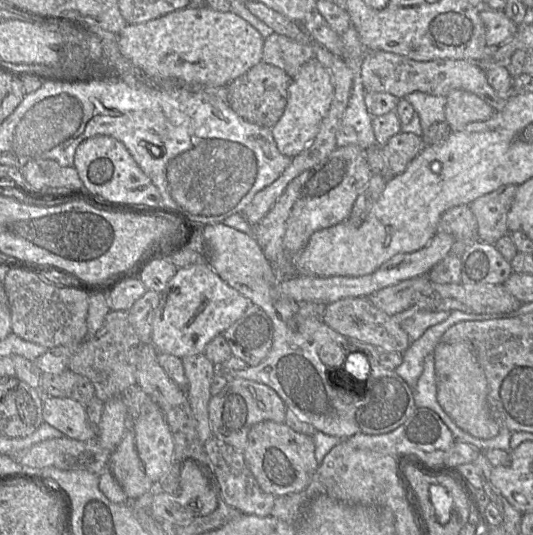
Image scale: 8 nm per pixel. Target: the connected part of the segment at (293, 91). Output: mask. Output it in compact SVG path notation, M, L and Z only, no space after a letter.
M315 58L305 63L291 80L284 112L271 128L279 152L290 158L302 153L313 141L333 99L333 85L329 72Z

